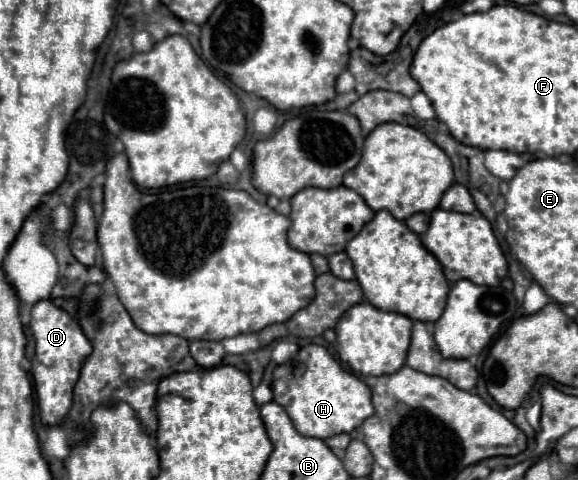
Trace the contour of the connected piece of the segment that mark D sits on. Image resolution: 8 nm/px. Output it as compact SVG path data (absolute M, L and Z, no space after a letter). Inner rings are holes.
M41 300L31 308L29 328L35 336L35 356L31 360L31 374L35 382L39 418L45 426L57 426L69 412L73 400L73 386L79 378L83 360L91 354L91 344L81 326L61 308L49 300Z

